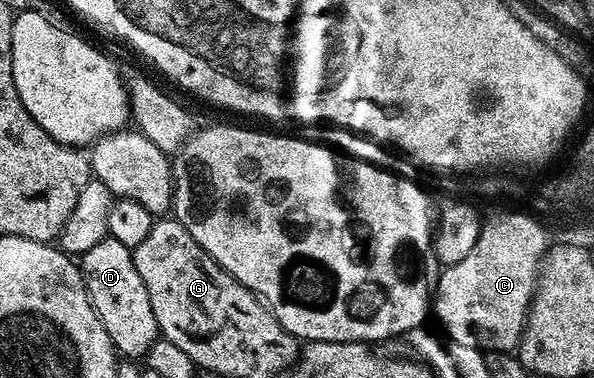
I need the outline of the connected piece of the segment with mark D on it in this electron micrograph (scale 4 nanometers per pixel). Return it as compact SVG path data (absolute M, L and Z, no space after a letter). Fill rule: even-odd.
M106 236L95 248L80 255L79 265L85 290L103 328L107 328L107 336L111 336L113 349L129 360L144 359L151 344L157 341L159 331L155 312L151 312L151 296L147 296L147 288L143 288L143 280L135 272L132 249Z

